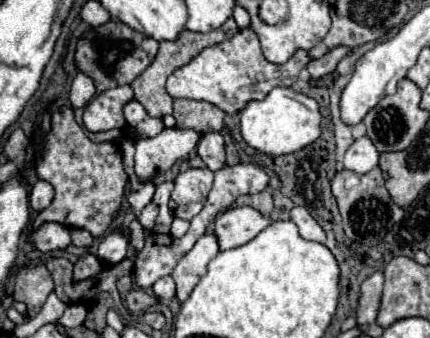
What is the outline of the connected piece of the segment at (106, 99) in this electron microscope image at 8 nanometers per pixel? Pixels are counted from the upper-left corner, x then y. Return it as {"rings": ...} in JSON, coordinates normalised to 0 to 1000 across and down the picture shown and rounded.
{"rings":[[[272,254],[258,260],[230,284],[221,284],[198,331],[193,331],[193,367],[207,391],[240,391],[258,379],[295,385],[305,402],[314,402],[314,385],[295,373],[286,343],[286,314],[309,296],[305,254]]]}

